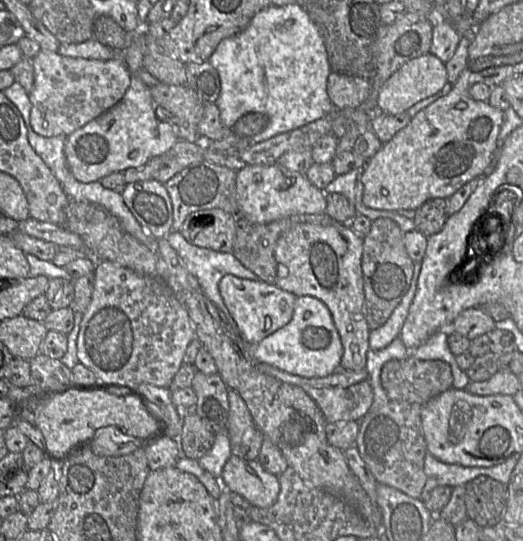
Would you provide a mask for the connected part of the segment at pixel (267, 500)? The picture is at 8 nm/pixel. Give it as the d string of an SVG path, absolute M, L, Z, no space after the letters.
M232 454L222 471L220 481L231 492L244 497L252 506L266 508L274 504L280 492L278 476L266 471L257 459L245 460Z

